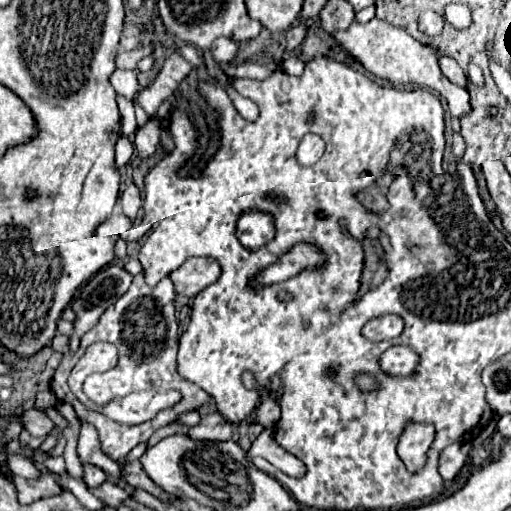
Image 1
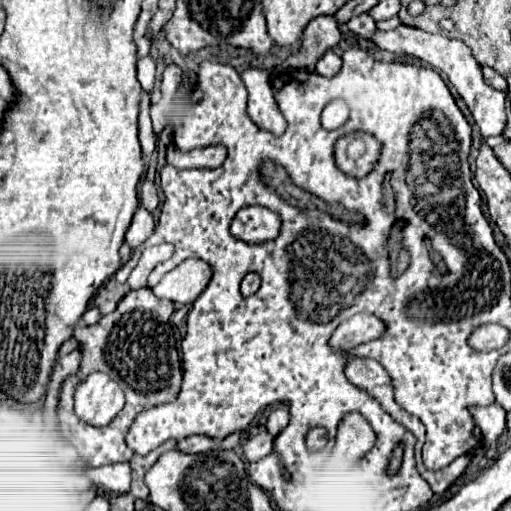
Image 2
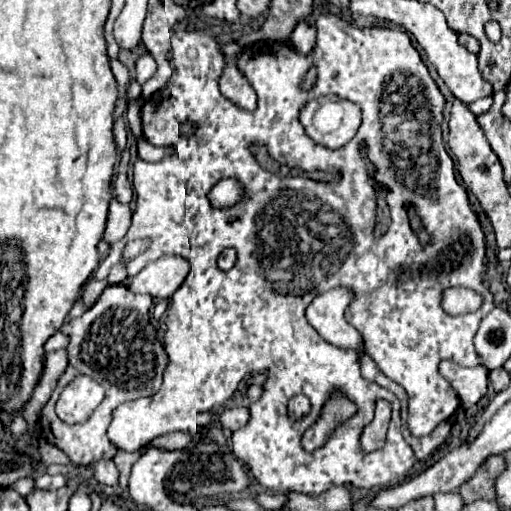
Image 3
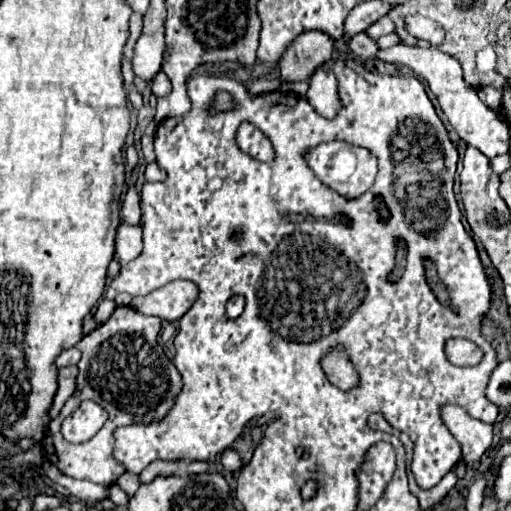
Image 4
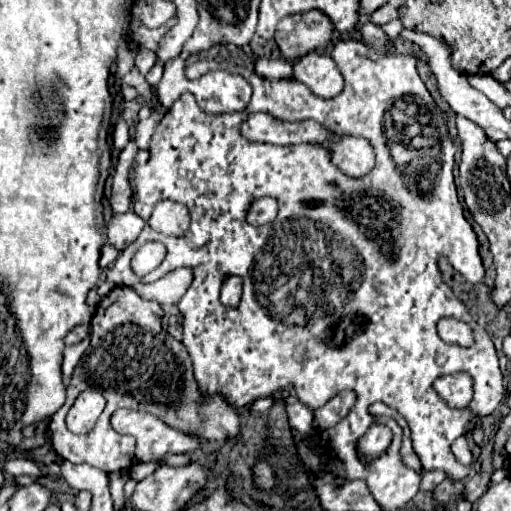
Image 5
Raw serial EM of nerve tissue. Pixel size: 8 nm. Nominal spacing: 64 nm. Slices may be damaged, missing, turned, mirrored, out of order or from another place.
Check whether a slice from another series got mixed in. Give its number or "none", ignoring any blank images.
none

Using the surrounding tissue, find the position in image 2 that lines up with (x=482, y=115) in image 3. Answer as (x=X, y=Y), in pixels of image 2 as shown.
(x=508, y=152)

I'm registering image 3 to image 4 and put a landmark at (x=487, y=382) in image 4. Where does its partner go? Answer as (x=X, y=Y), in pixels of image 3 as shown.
(x=479, y=330)

